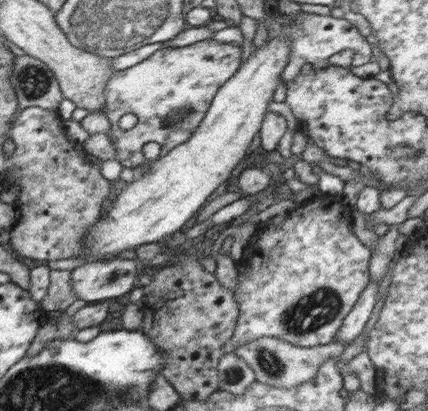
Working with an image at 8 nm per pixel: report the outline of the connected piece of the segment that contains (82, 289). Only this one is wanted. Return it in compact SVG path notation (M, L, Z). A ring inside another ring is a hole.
M102 259L71 271L71 289L87 303L107 301L131 292L140 266L131 259Z

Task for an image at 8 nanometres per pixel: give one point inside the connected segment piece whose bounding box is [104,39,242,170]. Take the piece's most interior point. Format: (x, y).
(170, 92)

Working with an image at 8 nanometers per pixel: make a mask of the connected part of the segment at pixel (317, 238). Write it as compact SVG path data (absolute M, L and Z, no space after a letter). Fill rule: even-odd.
M330 195L298 204L278 225L263 224L244 252L244 262L250 271L239 273L235 302L239 317L233 337L222 352L231 353L242 343L260 337L276 337L304 348L327 345L335 340L346 315L358 302L360 293L370 282L368 265L371 249L362 244L352 229L352 207L340 204Z

